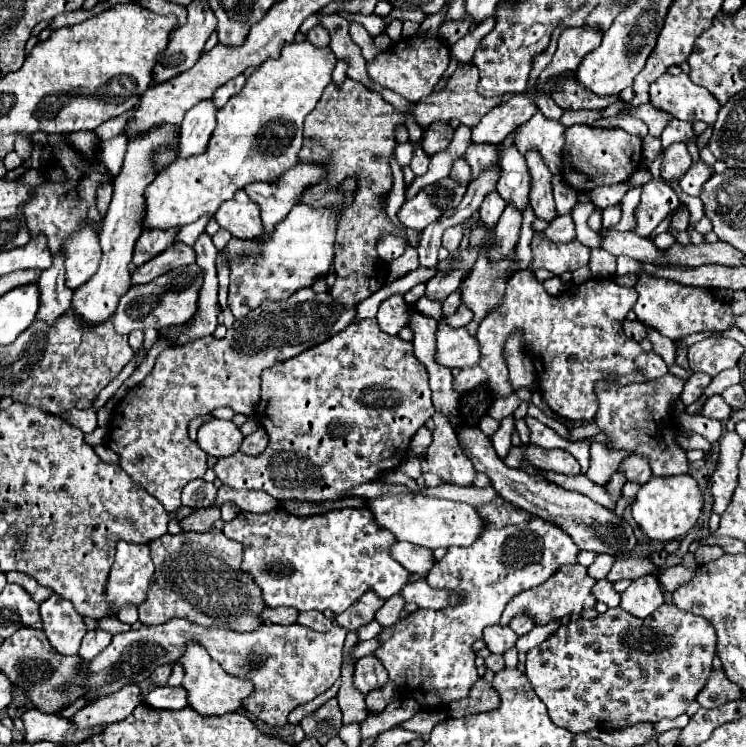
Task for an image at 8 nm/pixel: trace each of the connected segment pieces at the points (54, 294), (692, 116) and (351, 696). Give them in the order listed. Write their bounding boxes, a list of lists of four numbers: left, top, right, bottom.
[[37,257,73,325],[649,73,719,125],[337,631,368,725]]

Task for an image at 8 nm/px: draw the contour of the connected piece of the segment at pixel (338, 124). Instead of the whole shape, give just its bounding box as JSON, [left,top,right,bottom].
[299,79,421,305]

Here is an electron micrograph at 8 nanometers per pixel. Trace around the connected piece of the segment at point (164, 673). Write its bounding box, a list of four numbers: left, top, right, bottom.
[151,665,171,685]

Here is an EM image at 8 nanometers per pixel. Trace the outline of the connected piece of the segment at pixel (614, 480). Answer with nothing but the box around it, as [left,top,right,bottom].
[605,473,625,503]

